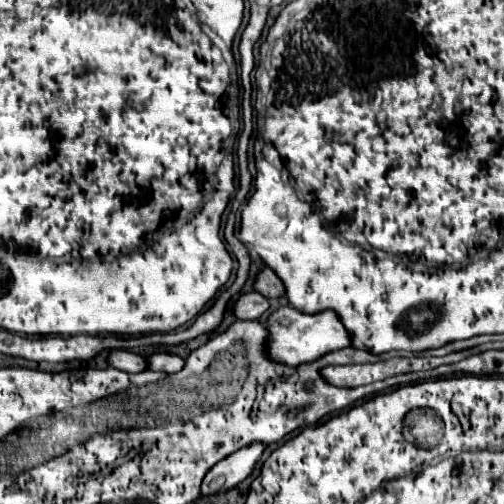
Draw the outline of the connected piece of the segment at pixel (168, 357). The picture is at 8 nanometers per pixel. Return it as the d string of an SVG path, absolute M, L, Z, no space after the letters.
M153 353L147 357L151 371L163 371L163 373L177 373L183 367L183 359L171 353Z

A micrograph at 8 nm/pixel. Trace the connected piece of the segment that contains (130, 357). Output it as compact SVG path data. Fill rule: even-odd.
M121 349L109 351L107 363L111 367L115 367L115 369L125 371L125 373L139 373L139 371L147 369L147 363L145 363L145 359L141 355L135 355L135 353L129 353L129 351L121 351Z

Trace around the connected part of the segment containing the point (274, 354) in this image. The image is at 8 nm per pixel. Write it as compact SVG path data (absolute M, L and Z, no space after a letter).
M281 307L269 315L269 319L265 321L265 327L269 329L269 341L265 341L267 357L271 361L281 361L289 367L309 363L313 359L323 357L329 351L337 351L351 345L349 333L345 331L339 317L331 309L315 315L305 315L293 307Z

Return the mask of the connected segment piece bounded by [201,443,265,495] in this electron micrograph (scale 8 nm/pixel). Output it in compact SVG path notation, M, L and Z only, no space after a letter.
M253 443L245 449L239 449L237 453L231 453L223 461L219 461L205 477L201 483L201 495L215 495L221 491L229 491L237 487L243 479L247 479L263 453L265 445Z

